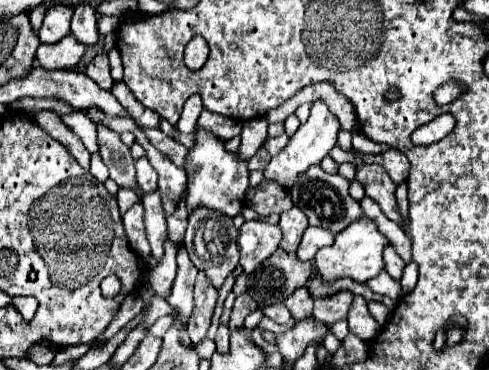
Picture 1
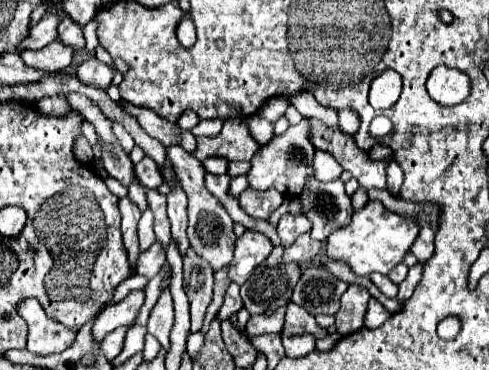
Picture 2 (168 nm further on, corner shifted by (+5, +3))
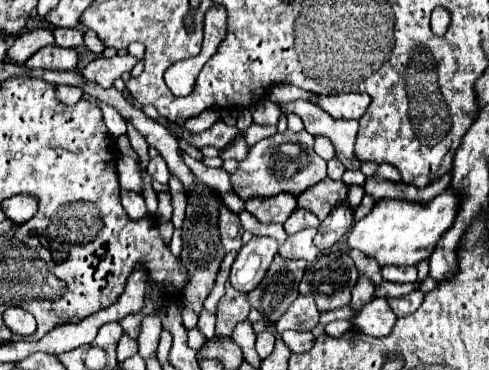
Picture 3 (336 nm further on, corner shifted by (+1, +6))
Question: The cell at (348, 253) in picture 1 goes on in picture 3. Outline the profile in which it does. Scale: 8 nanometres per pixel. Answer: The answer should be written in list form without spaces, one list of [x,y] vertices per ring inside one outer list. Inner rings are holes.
[[[446,189],[428,203],[382,199],[364,219],[354,223],[348,235],[348,245],[376,257],[380,265],[418,265],[422,259],[430,259],[434,245],[438,245],[438,237],[442,237],[442,233],[454,223],[458,207],[460,195],[454,193],[454,189]]]

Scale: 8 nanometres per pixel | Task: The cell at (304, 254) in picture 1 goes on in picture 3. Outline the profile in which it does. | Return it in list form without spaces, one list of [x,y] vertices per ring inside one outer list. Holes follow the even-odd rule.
[[[302,229],[294,235],[288,235],[286,243],[280,247],[278,255],[286,259],[306,259],[306,261],[316,261],[320,251],[314,249],[314,239],[316,229]]]

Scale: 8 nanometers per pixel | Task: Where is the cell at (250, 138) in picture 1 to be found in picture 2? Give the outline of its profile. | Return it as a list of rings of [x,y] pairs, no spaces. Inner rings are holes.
[[[212,156],[208,160],[202,162],[206,170],[210,170],[212,174],[224,174],[228,170],[228,160],[226,158],[218,158],[218,156]]]

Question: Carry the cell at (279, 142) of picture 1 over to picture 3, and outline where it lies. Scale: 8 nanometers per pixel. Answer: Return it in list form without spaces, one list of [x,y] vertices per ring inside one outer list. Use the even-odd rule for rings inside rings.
[[[238,135],[232,143],[228,143],[222,151],[220,151],[222,155],[222,159],[236,159],[236,161],[242,161],[242,159],[246,159],[246,155],[248,155],[248,145],[246,145],[246,141],[244,141],[244,137],[242,135]]]

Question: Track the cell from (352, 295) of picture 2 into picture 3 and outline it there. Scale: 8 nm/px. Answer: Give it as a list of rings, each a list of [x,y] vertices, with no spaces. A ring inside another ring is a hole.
[[[362,275],[358,279],[358,283],[354,285],[354,289],[352,289],[352,301],[350,301],[350,305],[356,311],[360,311],[362,305],[366,305],[372,299],[372,293],[374,293],[374,281],[370,281],[368,277]]]

